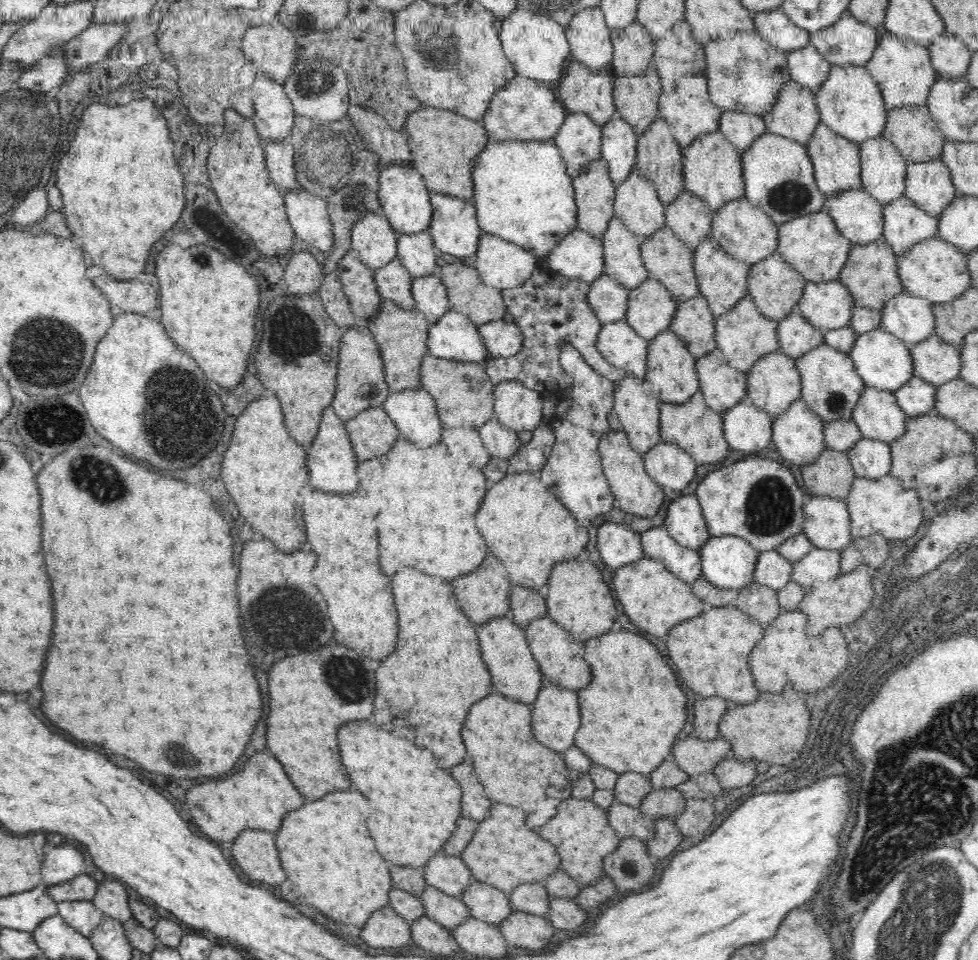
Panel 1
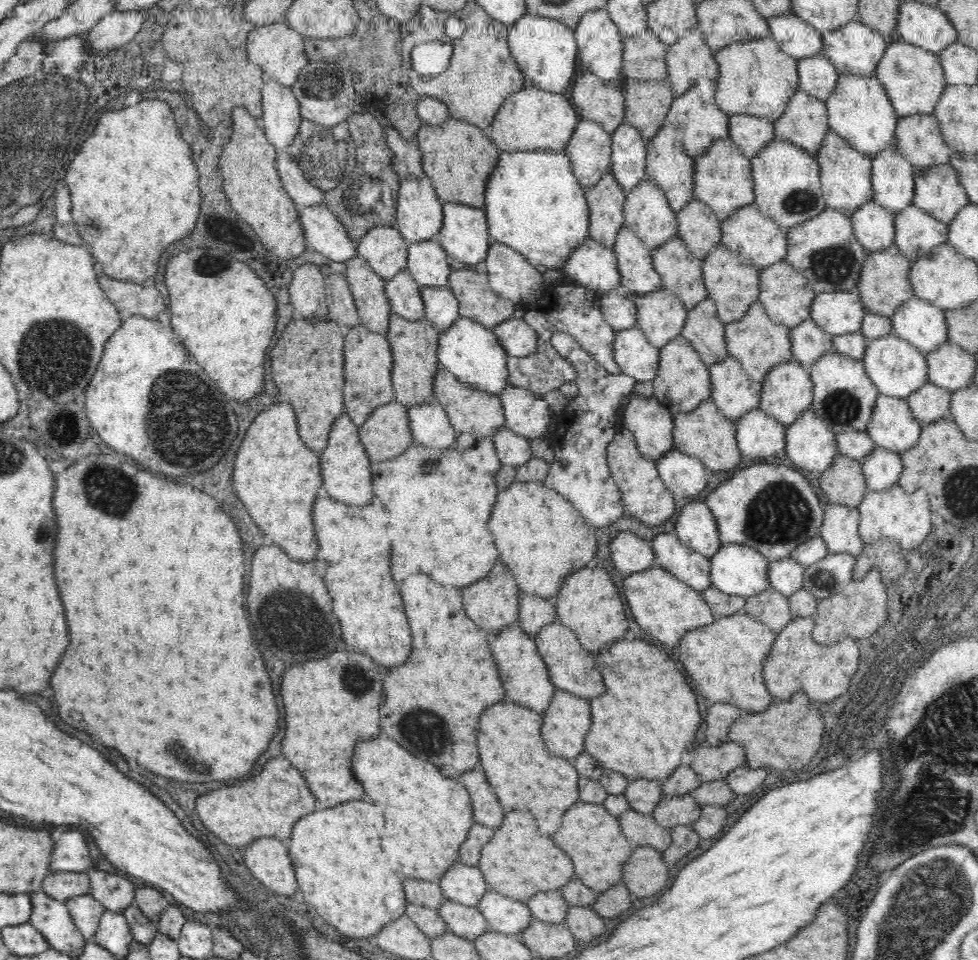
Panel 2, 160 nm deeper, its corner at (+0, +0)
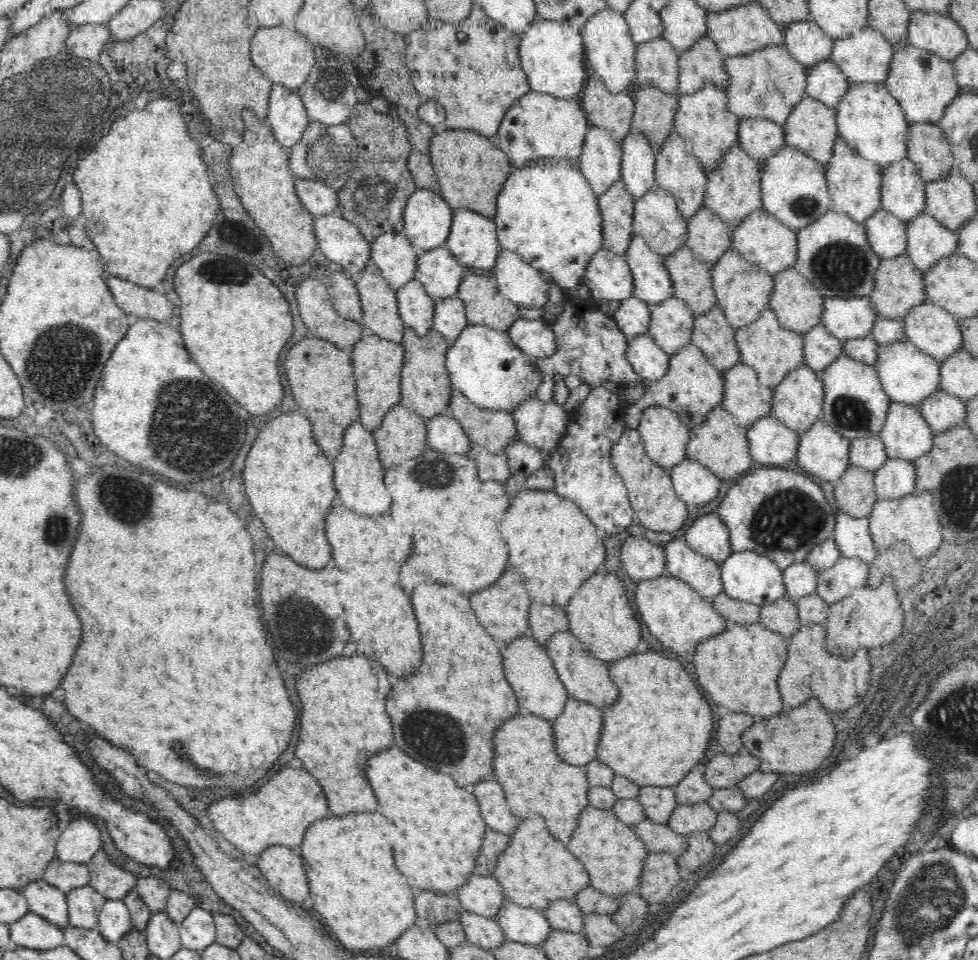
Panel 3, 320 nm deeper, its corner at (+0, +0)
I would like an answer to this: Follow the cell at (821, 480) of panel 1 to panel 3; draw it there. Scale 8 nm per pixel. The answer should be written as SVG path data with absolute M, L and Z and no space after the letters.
M849 465L833 484L836 506L853 518L869 518L871 506L877 499L874 472Z

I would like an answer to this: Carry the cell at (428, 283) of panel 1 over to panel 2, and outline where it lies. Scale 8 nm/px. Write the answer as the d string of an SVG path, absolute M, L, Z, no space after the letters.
M450 285L424 286L419 288L423 301L424 316L438 329L443 331L460 316L458 305Z

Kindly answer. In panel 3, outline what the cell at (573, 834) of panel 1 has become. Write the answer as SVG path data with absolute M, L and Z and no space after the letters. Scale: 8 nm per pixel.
M587 804L579 814L571 835L564 843L588 873L589 884L614 899L629 892L638 893L641 862L647 853L643 842L633 834L631 827L616 818L611 809Z

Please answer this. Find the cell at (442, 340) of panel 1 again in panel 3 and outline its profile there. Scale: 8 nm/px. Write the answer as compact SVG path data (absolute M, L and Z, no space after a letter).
M468 323L449 343L445 354L451 387L464 393L476 406L508 412L524 399L535 397L541 384L541 378L531 362L532 358L522 354L506 332L472 323Z

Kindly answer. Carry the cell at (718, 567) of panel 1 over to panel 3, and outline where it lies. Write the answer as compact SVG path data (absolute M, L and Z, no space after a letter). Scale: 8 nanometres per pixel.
M752 550L732 551L719 565L719 573L724 585L723 593L730 598L760 606L786 595L784 582L781 581L781 569L769 558Z

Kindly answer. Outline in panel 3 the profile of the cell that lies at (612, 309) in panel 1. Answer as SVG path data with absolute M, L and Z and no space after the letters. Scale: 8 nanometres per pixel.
M638 297L628 298L621 301L619 308L612 312L611 317L627 339L632 335L647 332L649 321L649 308L647 305Z

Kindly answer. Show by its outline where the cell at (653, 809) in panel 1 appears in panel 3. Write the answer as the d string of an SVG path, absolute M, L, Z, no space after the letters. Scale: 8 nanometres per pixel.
M696 801L692 804L677 802L666 825L682 835L689 832L707 832L707 828L715 823L716 817L717 811L705 801Z

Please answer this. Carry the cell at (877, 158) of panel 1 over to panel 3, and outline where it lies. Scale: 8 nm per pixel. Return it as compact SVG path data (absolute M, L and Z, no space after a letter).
M908 158L892 161L882 172L880 204L896 218L906 222L914 218L925 205L924 181L917 173L917 166Z

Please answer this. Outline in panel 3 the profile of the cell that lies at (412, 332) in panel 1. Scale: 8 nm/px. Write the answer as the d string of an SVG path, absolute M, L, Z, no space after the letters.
M404 326L400 343L404 352L400 373L399 403L426 419L441 412L447 412L447 398L451 388L449 372L445 367L445 354L449 347L448 340L436 329L430 328L426 334L419 335L412 327Z

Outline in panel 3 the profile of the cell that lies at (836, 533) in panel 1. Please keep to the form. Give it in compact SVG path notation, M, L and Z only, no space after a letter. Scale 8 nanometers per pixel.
M840 510L835 514L832 539L841 556L856 557L871 563L879 550L873 545L869 536L867 518L853 518Z

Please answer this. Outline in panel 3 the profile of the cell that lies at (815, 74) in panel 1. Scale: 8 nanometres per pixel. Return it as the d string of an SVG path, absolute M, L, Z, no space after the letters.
M830 60L820 61L807 67L806 73L804 92L834 109L848 84L838 65Z

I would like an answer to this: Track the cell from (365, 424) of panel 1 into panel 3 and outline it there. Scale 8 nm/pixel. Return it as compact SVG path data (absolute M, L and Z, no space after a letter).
M399 402L393 404L384 413L379 425L371 431L376 451L378 451L378 459L380 459L380 463L384 467L410 461L422 454L427 446L425 434L424 418L418 416L413 410L401 405Z

